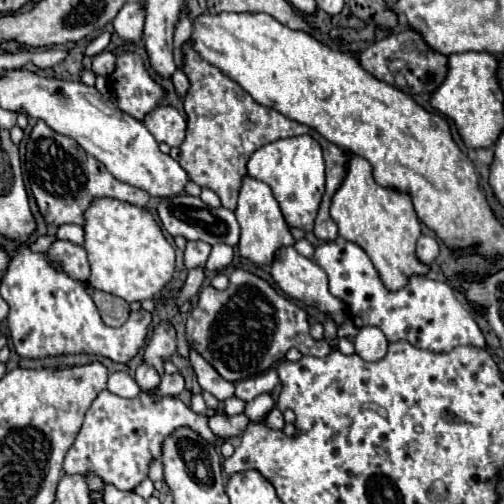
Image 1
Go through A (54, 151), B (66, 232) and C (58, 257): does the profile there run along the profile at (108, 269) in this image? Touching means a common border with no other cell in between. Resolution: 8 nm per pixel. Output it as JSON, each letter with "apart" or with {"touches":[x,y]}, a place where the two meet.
{"A":{"touches":[114,199]},"B":{"touches":[84,235]},"C":{"touches":[88,262]}}

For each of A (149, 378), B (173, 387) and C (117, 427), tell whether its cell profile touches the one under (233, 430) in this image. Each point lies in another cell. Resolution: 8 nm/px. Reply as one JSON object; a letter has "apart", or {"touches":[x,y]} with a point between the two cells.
{"A":"apart","B":"apart","C":{"touches":[214,432]}}

